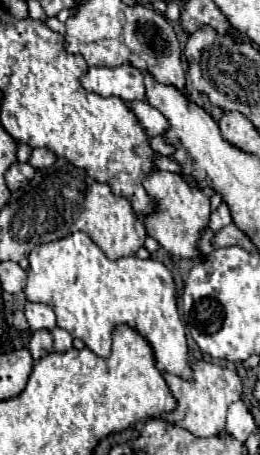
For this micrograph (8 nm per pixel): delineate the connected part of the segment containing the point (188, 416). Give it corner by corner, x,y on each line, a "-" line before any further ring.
203,360
193,364
193,370
195,370
195,378
191,382
183,380
175,374
169,374
169,372
163,374
163,378
171,390
171,396
177,400
175,410
171,410
165,416
165,420
191,430
191,434
195,434
195,436
221,434
221,432
225,432
225,418
227,418
229,404
233,404
235,400
241,398
241,388
243,388
241,378
235,370
221,368
211,362
203,362

